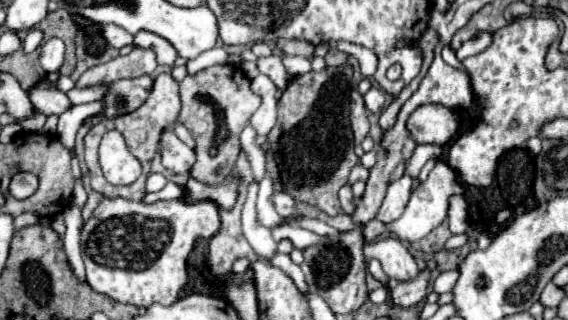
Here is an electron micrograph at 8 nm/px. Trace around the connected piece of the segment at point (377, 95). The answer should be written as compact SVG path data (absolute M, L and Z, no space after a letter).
M372 86L372 88L364 94L364 102L366 102L366 108L368 108L370 112L378 114L378 112L384 108L384 104L386 104L386 92L380 90L380 88L376 88L376 86Z

